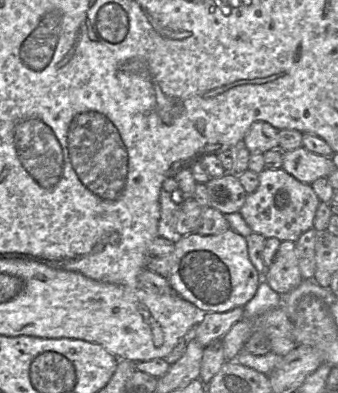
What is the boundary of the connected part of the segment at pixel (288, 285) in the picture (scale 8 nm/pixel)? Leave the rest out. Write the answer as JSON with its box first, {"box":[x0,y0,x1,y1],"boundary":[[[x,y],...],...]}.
{"box":[263,241,304,295],"boundary":[[[282,241],[280,243],[275,259],[266,271],[263,280],[279,295],[294,290],[304,281],[294,242]]]}

